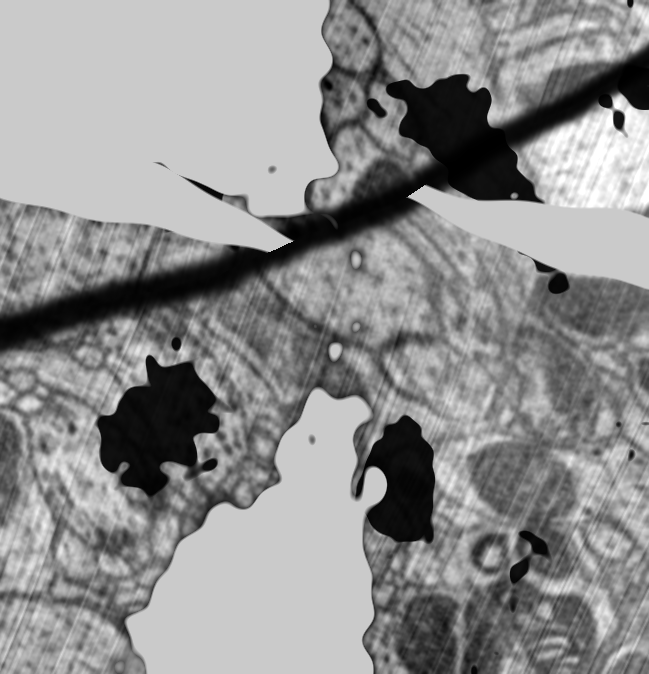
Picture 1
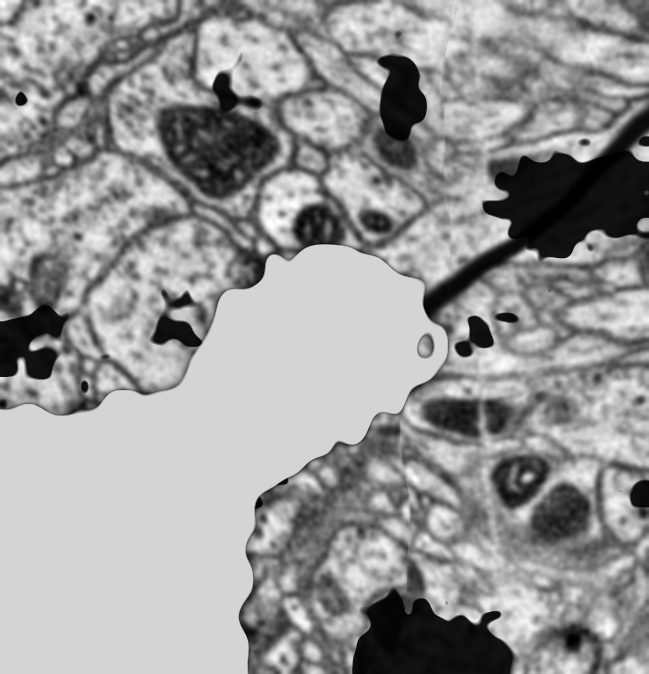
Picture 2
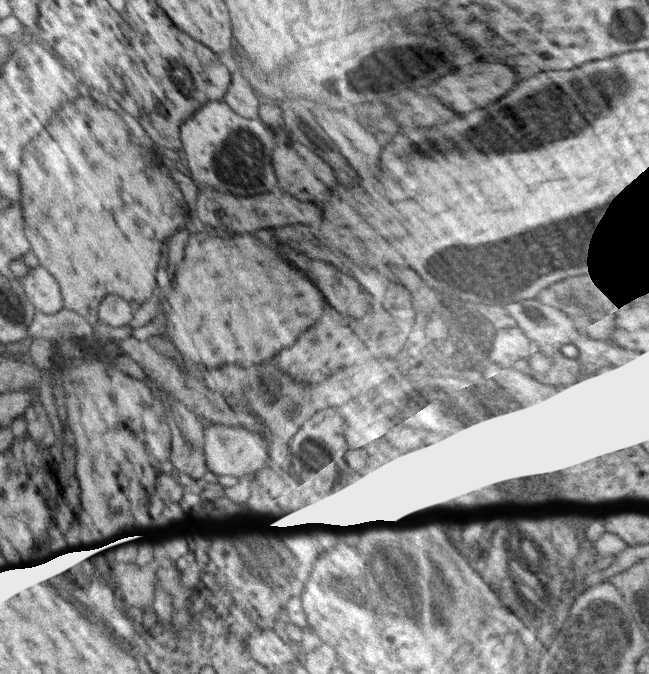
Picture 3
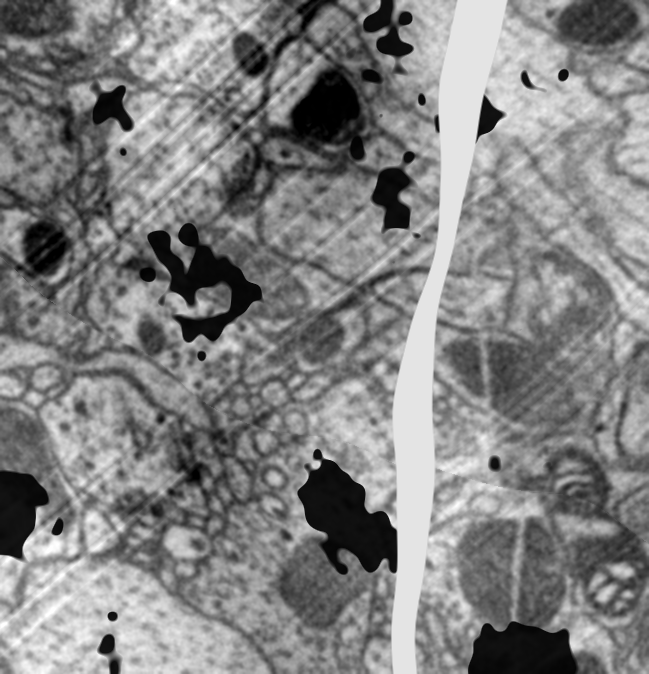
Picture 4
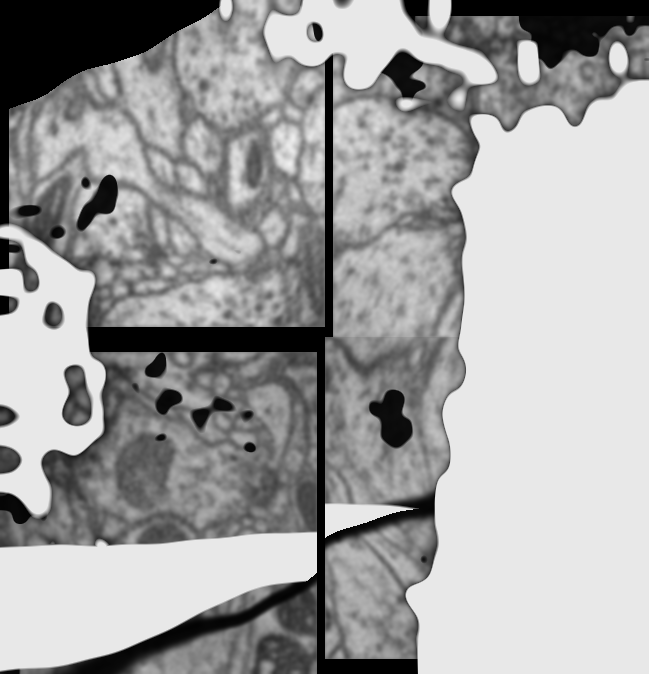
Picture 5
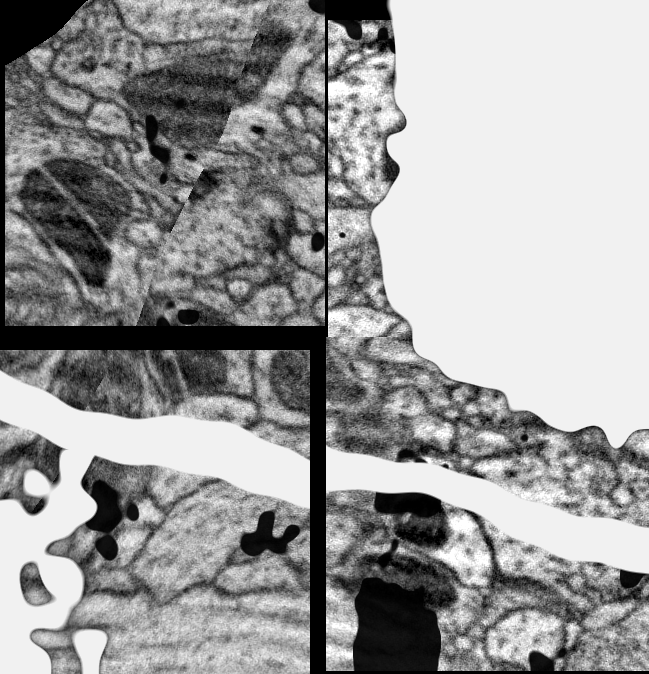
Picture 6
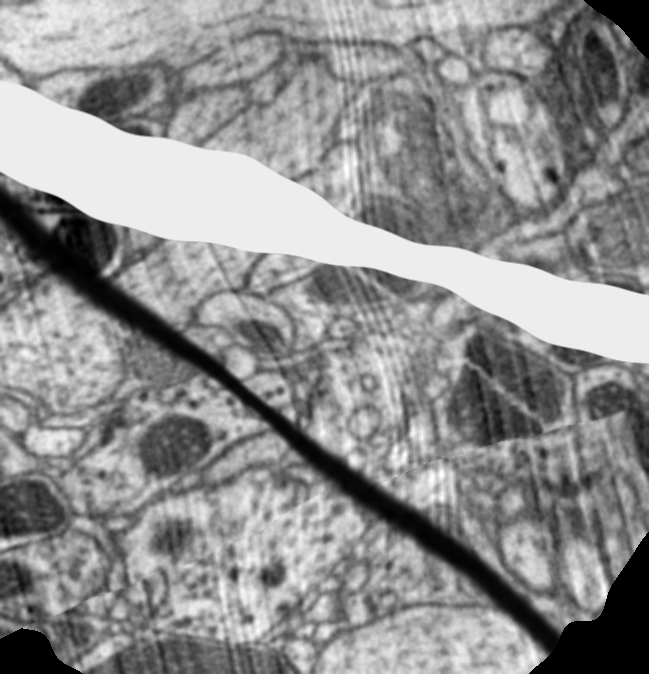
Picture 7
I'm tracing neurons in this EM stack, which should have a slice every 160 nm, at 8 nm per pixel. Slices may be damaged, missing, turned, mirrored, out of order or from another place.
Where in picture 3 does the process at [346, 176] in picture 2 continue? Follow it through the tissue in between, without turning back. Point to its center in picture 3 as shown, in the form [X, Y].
[298, 171]

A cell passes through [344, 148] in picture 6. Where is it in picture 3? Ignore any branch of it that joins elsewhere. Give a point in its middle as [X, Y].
[12, 496]

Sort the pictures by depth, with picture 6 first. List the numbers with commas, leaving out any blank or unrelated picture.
6, 7, 4, 1, 3, 5, 2

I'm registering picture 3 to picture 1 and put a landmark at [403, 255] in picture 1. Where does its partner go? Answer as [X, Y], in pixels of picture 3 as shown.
[320, 271]

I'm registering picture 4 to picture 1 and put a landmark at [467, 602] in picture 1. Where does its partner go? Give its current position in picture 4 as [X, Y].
[526, 532]

